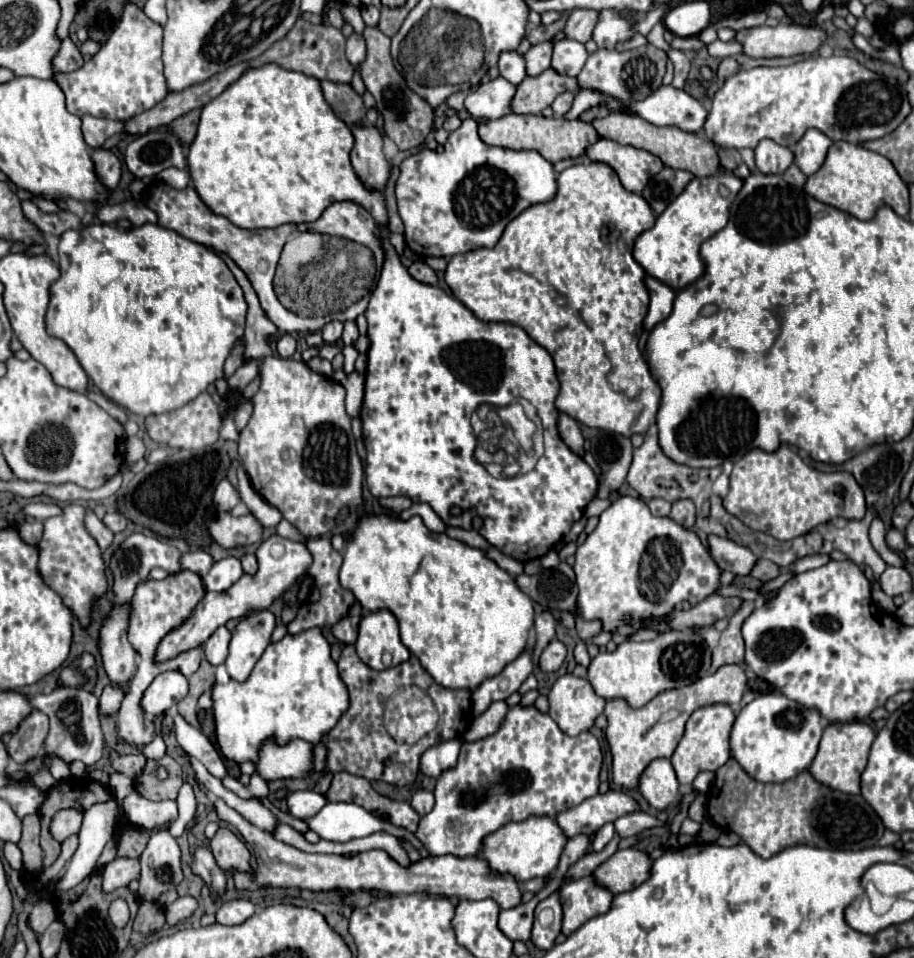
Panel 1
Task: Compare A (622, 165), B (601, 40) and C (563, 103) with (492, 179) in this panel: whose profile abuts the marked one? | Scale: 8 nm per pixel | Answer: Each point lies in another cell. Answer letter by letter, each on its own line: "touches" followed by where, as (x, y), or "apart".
A: apart
B: apart
C: apart

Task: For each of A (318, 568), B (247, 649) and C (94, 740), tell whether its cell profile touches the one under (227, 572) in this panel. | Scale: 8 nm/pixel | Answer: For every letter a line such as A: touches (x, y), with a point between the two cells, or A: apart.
A: apart
B: apart
C: apart

